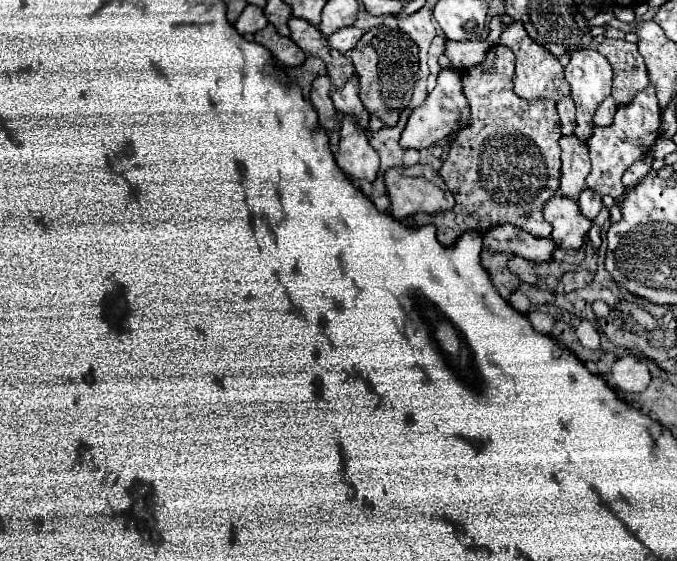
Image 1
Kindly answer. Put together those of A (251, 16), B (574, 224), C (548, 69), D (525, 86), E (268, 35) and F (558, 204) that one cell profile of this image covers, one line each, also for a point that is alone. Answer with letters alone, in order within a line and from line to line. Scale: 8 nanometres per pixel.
A
B F
C D
E

